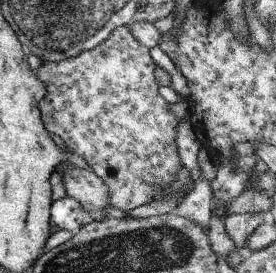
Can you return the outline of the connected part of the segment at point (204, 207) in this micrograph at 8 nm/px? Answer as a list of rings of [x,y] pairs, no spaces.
[[[199,174],[199,178],[194,180],[195,187],[186,195],[173,210],[177,216],[183,216],[187,220],[201,224],[205,230],[209,230],[209,220],[213,209],[212,188],[209,180]]]

